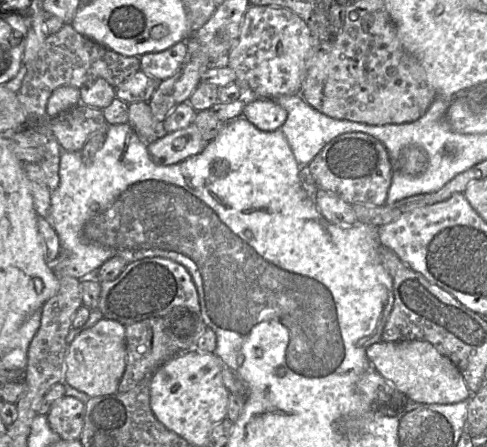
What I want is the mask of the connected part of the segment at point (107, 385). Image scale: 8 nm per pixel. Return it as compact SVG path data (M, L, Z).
M102 318L78 334L68 347L63 382L91 398L115 393L126 367L125 329L118 321Z

